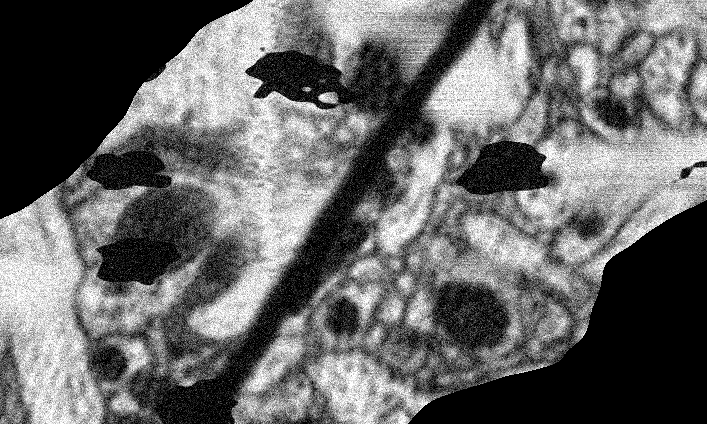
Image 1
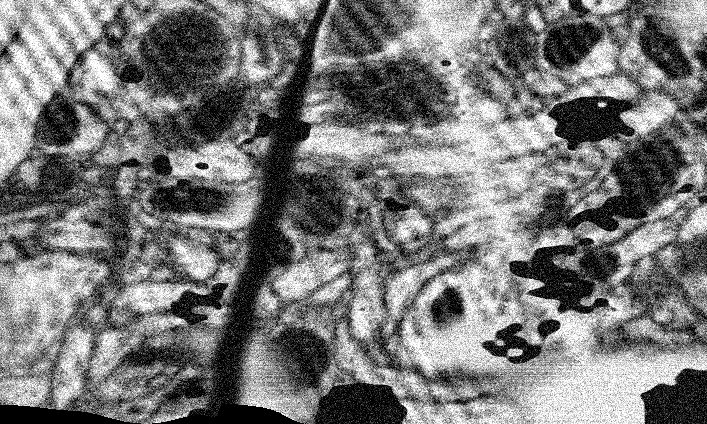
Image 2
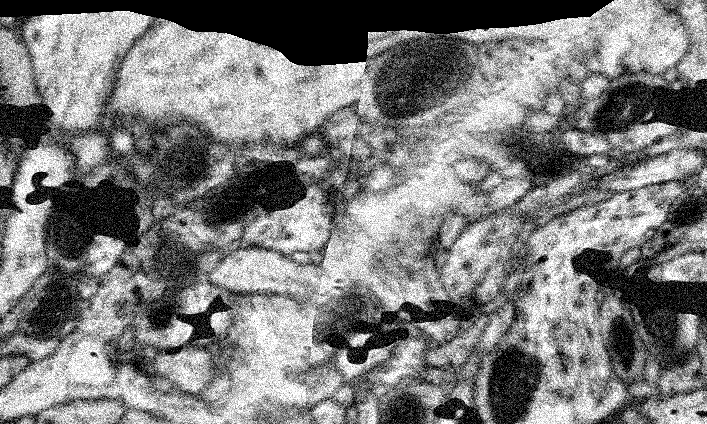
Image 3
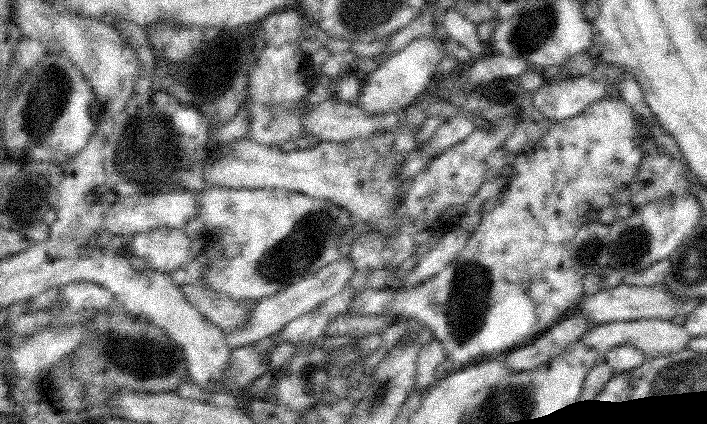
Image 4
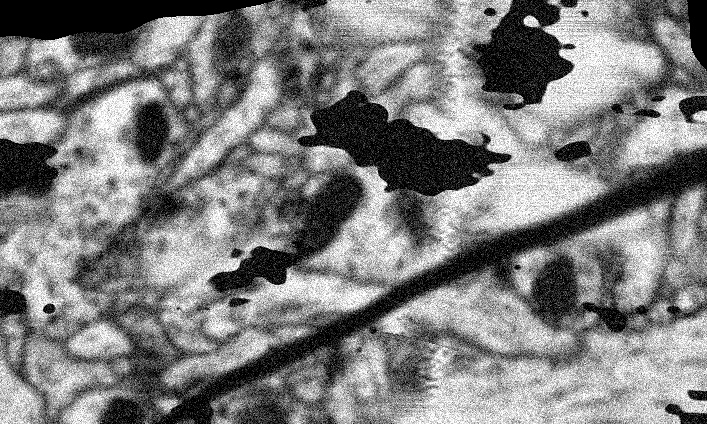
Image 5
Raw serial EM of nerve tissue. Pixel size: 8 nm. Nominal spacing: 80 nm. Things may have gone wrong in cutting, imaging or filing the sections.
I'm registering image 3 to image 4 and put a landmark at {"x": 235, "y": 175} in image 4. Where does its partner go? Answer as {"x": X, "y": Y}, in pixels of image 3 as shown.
{"x": 253, "y": 277}

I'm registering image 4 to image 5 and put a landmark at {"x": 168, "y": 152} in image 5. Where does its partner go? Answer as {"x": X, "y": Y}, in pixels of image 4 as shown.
{"x": 450, "y": 280}

